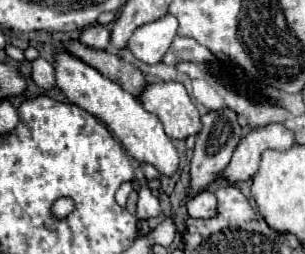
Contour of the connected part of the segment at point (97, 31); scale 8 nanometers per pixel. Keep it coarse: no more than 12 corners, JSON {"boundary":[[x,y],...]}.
{"boundary":[[101,24],[87,26],[79,42],[95,48],[109,48],[109,30]]}

